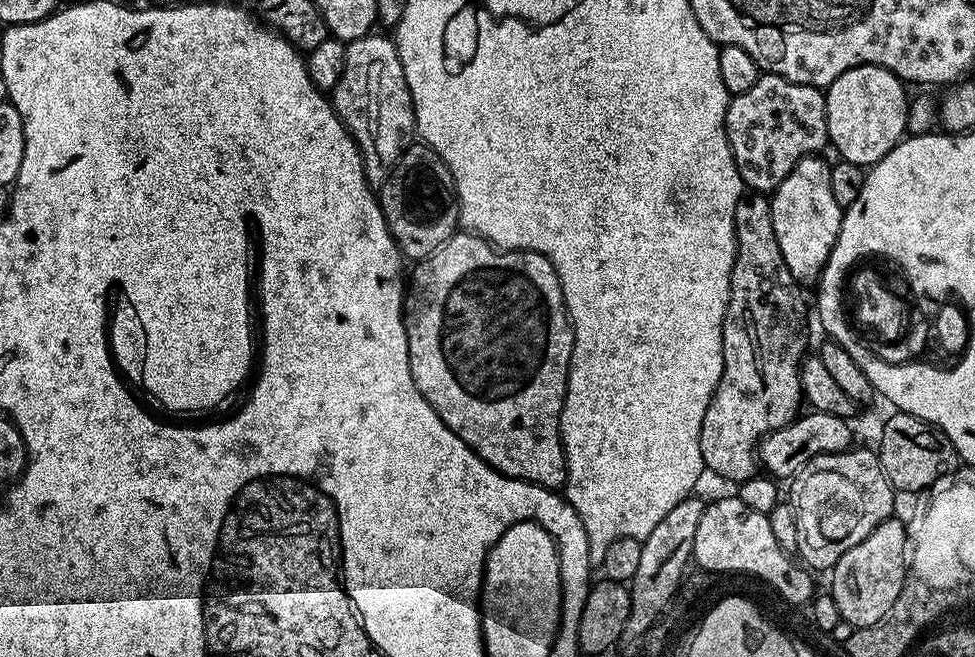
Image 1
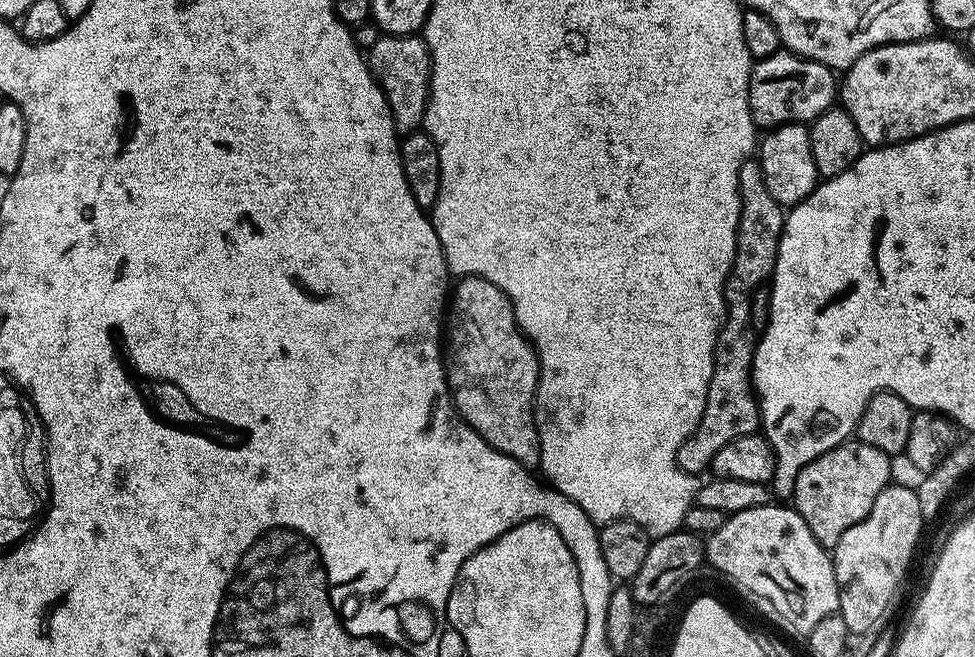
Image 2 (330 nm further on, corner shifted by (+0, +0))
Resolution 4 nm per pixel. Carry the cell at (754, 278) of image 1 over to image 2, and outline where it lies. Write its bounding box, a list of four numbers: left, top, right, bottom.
[676,159,786,476]

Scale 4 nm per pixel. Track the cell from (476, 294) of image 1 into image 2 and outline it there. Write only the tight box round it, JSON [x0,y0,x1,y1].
[442,276,540,470]

